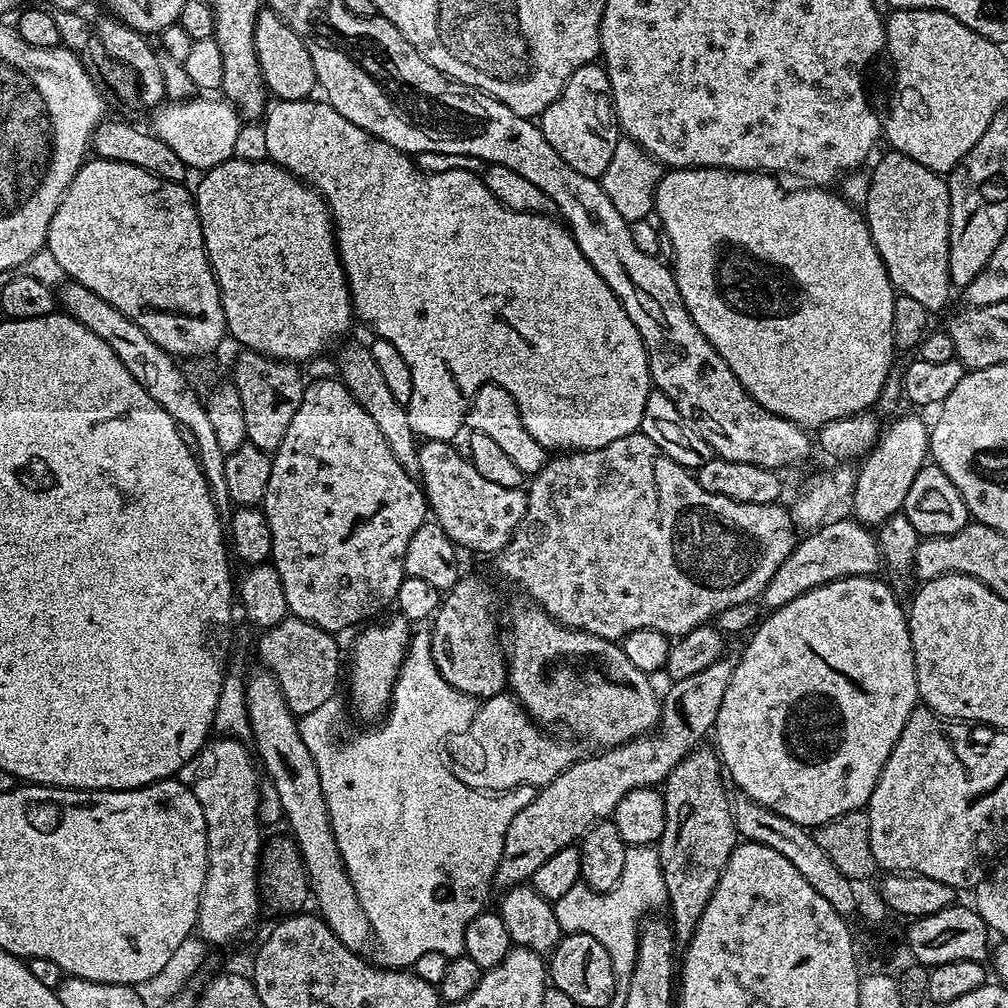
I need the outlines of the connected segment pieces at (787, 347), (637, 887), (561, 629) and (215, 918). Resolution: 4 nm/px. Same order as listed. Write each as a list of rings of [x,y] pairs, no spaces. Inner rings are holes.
[[[678,168],[663,173],[657,182],[654,212],[660,215],[663,235],[672,243],[672,256],[676,259],[674,271],[682,302],[690,310],[690,318],[706,334],[710,346],[722,354],[726,366],[734,370],[734,378],[766,410],[800,425],[805,430],[818,430],[824,424],[847,416],[867,413],[882,394],[884,383],[893,371],[892,352],[897,351],[894,342],[894,302],[897,291],[892,287],[886,266],[878,254],[874,238],[868,229],[863,211],[847,204],[838,193],[824,186],[796,186],[787,192],[775,175],[767,172],[738,172],[735,168]]]
[[[646,844],[628,847],[626,863],[622,866],[622,878],[618,878],[616,888],[628,888],[628,864],[632,864],[632,916],[596,916],[596,908],[600,908],[600,904],[596,904],[596,900],[600,900],[600,892],[595,892],[590,885],[583,882],[570,886],[568,893],[554,901],[561,933],[590,934],[590,938],[598,938],[598,942],[606,946],[606,954],[610,954],[616,983],[620,986],[628,985],[632,977],[636,965],[636,951],[640,945],[642,921],[649,914],[655,913],[652,912],[655,908],[663,909],[668,902],[660,853],[655,847]],[[572,896],[580,896],[580,900],[572,904]]]
[[[523,602],[524,604],[516,604],[512,608],[512,633],[506,636],[506,659],[508,662],[508,682],[507,687],[510,689],[511,695],[519,700],[520,705],[524,707],[525,712],[541,726],[549,726],[548,724],[564,723],[572,732],[577,732],[584,740],[593,740],[596,744],[601,744],[601,749],[607,750],[614,748],[618,744],[625,744],[628,740],[634,740],[637,736],[651,733],[653,729],[660,723],[660,701],[661,697],[656,696],[656,688],[651,684],[649,673],[638,670],[638,666],[634,666],[634,662],[630,662],[630,658],[626,658],[623,647],[619,643],[603,640],[589,632],[580,632],[576,628],[566,628],[554,619],[550,614],[546,614],[537,604],[531,602]]]
[[[209,739],[200,750],[198,763],[194,768],[194,779],[190,784],[193,794],[198,798],[198,806],[202,806],[202,814],[206,818],[206,838],[208,839],[208,869],[204,889],[200,895],[196,928],[199,935],[212,946],[228,944],[231,940],[238,939],[255,922],[256,911],[260,908],[260,900],[262,901],[262,892],[258,887],[262,823],[257,815],[262,793],[262,776],[258,771],[258,764],[253,753],[249,749],[248,753],[243,746],[245,745],[239,739]]]

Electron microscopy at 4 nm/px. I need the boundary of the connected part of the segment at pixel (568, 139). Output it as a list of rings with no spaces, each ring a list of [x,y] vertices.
[[[599,63],[584,64],[566,82],[555,102],[541,112],[538,123],[546,142],[558,150],[558,155],[578,174],[600,180],[606,174],[610,158],[622,133],[616,123],[616,109],[612,106],[612,87],[608,72]]]

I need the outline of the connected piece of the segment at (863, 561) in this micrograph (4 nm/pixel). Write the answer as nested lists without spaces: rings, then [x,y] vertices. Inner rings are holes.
[[[849,518],[849,520],[836,519],[829,519],[819,528],[809,531],[805,535],[808,537],[805,540],[803,537],[797,543],[795,550],[786,558],[786,562],[782,562],[782,566],[778,566],[778,570],[774,572],[774,578],[770,578],[770,582],[764,587],[762,593],[762,604],[765,609],[775,610],[786,606],[794,598],[798,598],[818,586],[826,586],[830,582],[841,580],[847,576],[876,576],[881,571],[882,561],[877,533],[869,525],[861,524],[855,518]]]

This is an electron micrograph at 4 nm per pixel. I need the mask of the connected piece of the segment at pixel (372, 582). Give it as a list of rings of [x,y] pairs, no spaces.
[[[336,378],[311,381],[305,387],[302,406],[298,406],[282,446],[271,453],[271,458],[270,483],[262,507],[272,535],[270,563],[282,578],[289,613],[333,634],[376,618],[371,616],[395,601],[405,578],[406,546],[410,546],[414,530],[429,519],[423,487],[398,466],[398,458],[390,454],[377,423]]]

